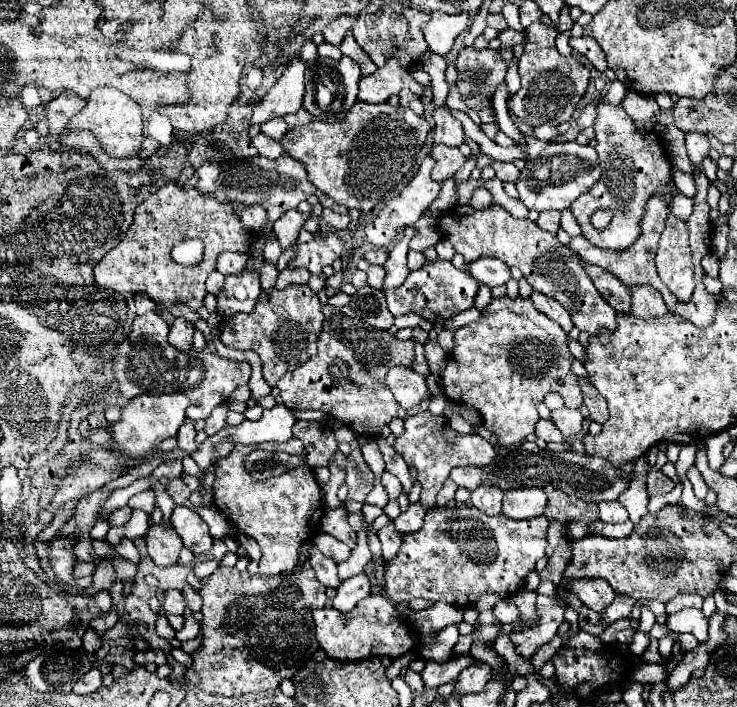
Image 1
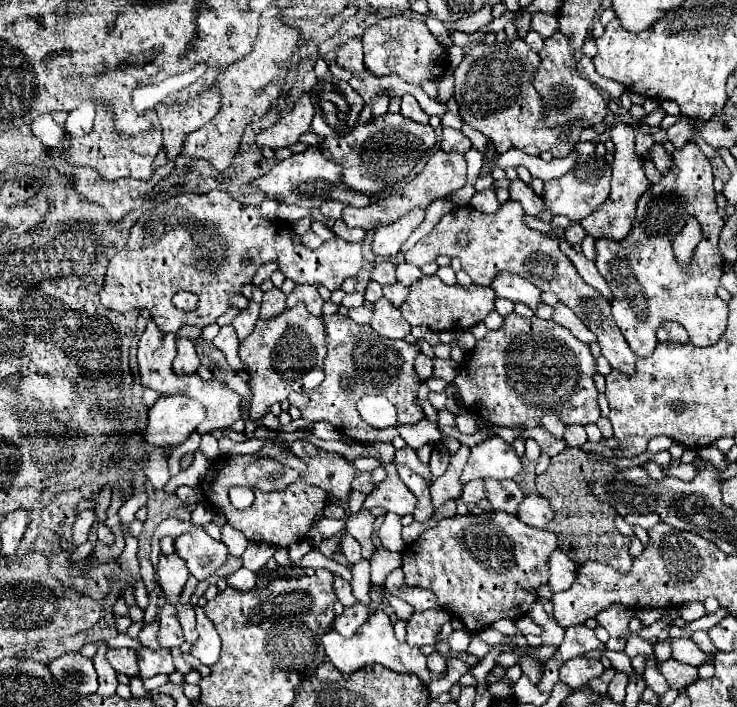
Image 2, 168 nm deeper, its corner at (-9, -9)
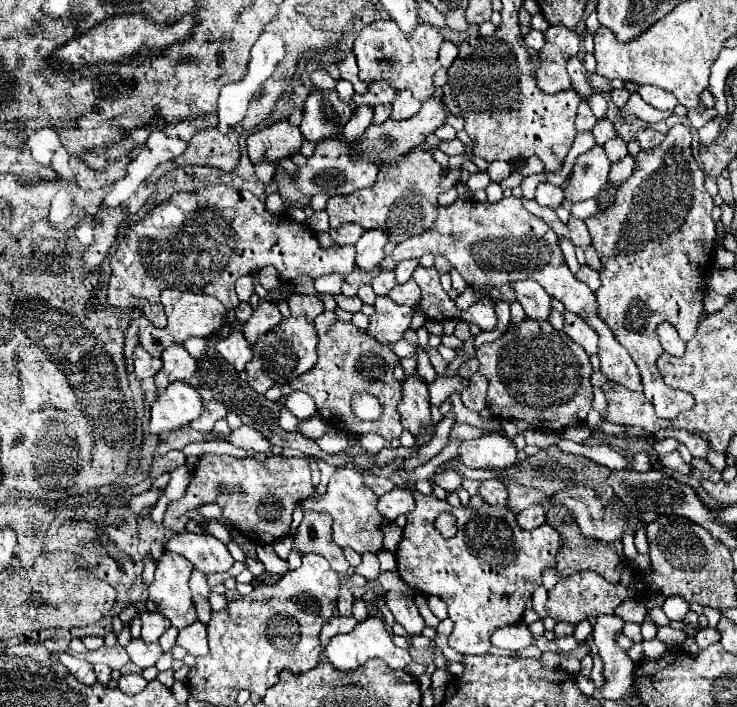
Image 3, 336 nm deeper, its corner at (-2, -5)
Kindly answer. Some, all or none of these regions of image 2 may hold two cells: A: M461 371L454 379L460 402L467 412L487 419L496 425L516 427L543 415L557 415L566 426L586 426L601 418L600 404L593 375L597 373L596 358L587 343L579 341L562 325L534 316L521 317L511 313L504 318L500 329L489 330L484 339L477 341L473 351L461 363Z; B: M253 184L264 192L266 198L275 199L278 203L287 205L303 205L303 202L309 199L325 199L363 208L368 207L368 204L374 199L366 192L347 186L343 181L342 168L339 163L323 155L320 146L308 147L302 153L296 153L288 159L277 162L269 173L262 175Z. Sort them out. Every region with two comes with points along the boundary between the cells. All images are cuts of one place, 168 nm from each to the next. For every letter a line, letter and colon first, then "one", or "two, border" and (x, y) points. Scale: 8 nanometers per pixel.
A: one
B: one

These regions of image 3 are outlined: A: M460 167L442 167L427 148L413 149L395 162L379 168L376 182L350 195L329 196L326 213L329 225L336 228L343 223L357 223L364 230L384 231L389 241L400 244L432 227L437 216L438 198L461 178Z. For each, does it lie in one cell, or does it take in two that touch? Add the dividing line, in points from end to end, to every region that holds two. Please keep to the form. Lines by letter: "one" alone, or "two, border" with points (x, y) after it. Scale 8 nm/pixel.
A: one

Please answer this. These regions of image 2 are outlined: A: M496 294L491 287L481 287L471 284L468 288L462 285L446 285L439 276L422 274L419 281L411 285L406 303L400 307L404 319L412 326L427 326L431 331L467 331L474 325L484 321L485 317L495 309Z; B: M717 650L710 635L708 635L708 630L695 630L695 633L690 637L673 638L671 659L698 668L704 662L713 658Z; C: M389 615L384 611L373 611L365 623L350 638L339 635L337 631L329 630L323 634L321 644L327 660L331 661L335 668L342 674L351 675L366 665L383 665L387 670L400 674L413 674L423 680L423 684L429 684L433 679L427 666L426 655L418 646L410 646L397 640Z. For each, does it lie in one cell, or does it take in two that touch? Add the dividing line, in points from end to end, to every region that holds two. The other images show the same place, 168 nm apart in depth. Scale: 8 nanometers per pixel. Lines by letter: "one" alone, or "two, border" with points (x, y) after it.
A: one
B: two, border (688, 637), (702, 650), (712, 655)
C: one

